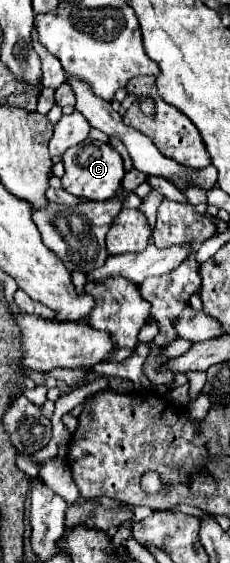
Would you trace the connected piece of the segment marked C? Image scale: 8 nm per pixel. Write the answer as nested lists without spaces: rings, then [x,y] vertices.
[[[86,138],[82,144],[76,144],[74,148],[68,148],[68,152],[62,156],[64,162],[64,176],[62,176],[62,188],[78,198],[88,200],[108,200],[116,194],[120,188],[120,182],[124,178],[124,166],[122,156],[106,142],[90,140]]]

